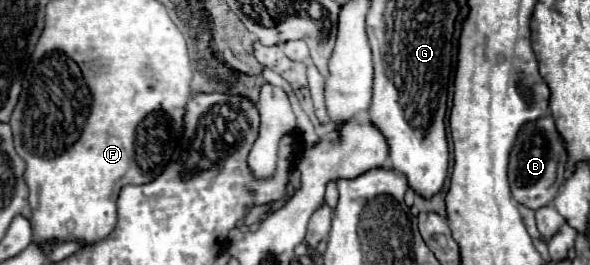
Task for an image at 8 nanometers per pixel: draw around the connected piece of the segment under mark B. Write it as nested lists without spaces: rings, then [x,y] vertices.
[[[551,116],[525,124],[517,136],[517,142],[509,158],[509,184],[511,184],[513,198],[531,210],[539,210],[541,206],[547,206],[557,192],[553,190],[553,186],[557,180],[557,164],[561,156],[565,156],[565,146]]]

